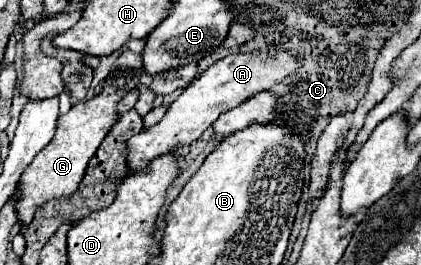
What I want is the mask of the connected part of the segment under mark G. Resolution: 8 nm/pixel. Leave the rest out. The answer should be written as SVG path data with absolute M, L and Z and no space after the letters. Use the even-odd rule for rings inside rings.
M123 52L119 60L121 62L111 70L111 76L105 80L105 88L101 90L99 96L91 100L81 100L67 114L59 116L59 126L53 140L33 158L33 162L21 174L21 180L17 186L21 190L21 198L17 202L17 214L19 214L21 224L29 224L37 208L47 204L49 200L67 198L77 192L89 160L93 158L99 144L103 142L103 138L107 136L107 132L113 128L113 124L119 118L117 114L119 100L129 90L135 90L141 84L141 74L143 74L141 54Z

